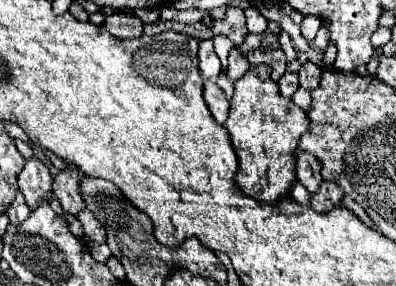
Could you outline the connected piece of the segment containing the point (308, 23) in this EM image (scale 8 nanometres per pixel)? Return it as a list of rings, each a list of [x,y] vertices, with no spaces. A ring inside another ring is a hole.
[[[304,17],[304,19],[302,19],[302,23],[300,23],[302,37],[304,37],[308,43],[310,43],[310,41],[314,41],[314,37],[316,37],[318,29],[320,29],[320,19],[318,19],[318,17]]]

